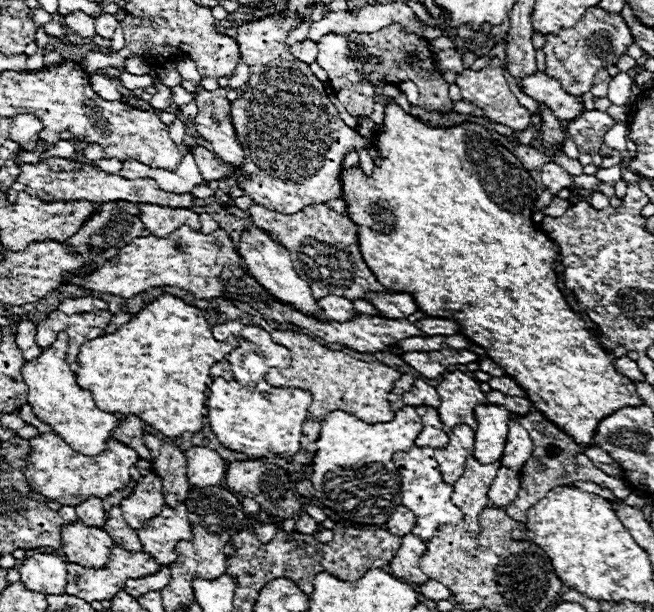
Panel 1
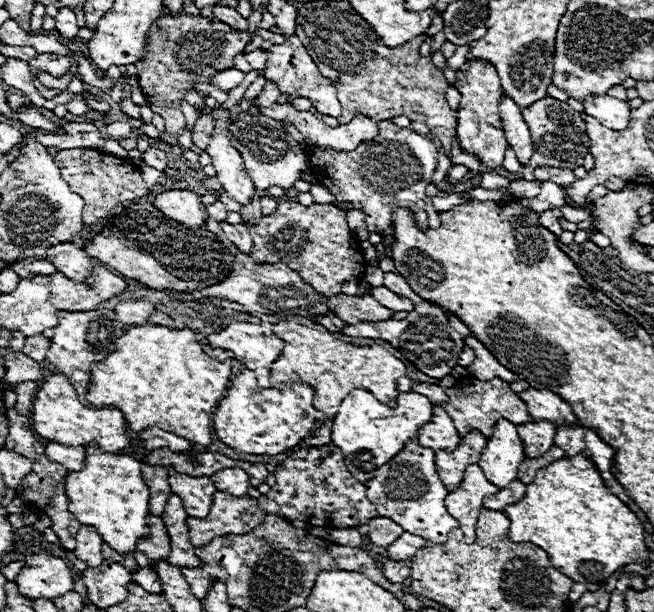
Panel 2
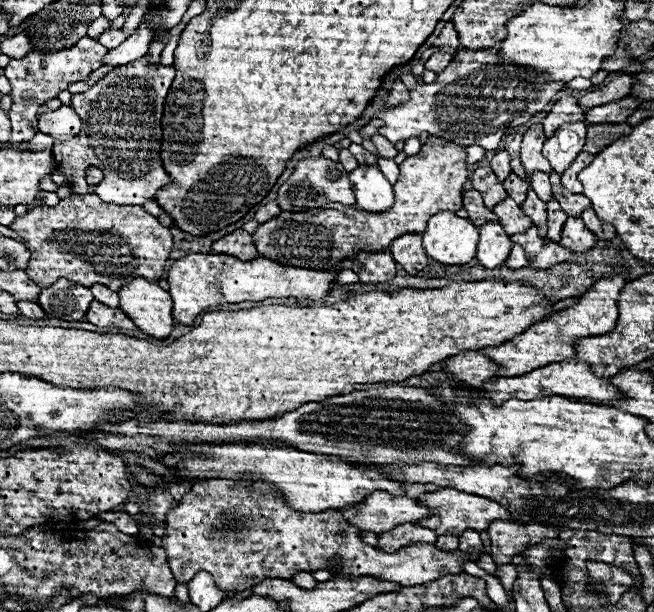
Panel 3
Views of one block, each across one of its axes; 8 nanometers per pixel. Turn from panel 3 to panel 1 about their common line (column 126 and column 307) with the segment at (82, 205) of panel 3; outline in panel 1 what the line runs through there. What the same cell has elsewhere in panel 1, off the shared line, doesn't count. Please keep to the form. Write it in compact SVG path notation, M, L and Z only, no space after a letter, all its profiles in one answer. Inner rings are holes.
M252 204L248 212L252 226L264 230L272 240L280 242L290 252L298 276L302 280L308 280L308 286L312 288L312 294L316 298L332 294L344 296L348 300L366 300L366 292L388 292L384 286L380 286L376 276L362 260L356 224L350 218L336 214L324 204L310 204L296 214L280 214Z

